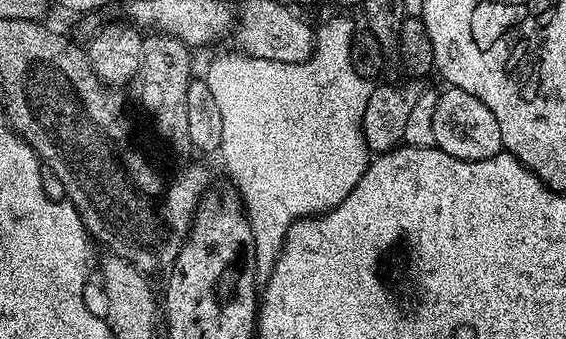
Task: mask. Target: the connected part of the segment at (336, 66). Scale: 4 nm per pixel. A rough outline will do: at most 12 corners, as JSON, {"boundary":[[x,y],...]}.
{"boundary":[[357,27],[205,74],[266,280],[365,176]]}

